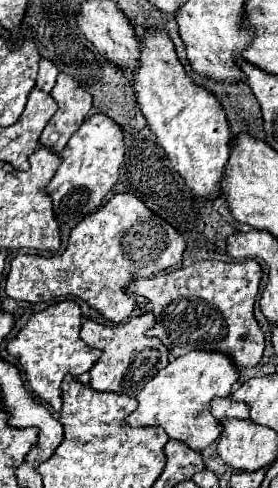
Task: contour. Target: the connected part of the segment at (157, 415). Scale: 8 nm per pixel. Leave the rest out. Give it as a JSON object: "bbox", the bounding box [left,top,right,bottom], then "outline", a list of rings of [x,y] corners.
{"bbox":[125,351,237,451],"outline":[[[189,351],[187,355],[171,361],[137,393],[137,409],[125,417],[127,427],[163,427],[169,439],[189,445],[193,451],[203,451],[219,435],[221,425],[211,415],[211,399],[231,395],[231,385],[237,381],[237,369],[223,353]]]}

